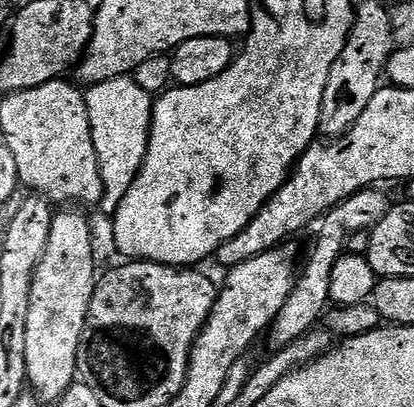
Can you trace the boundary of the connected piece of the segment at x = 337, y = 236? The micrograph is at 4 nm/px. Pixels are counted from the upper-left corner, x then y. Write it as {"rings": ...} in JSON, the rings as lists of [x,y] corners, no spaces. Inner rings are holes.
{"rings":[[[372,187],[357,191],[352,197],[340,201],[319,218],[314,226],[316,229],[315,238],[311,241],[311,254],[308,257],[306,254],[305,264],[299,276],[295,278],[293,291],[289,299],[285,299],[285,307],[281,307],[275,321],[272,321],[269,326],[272,350],[289,347],[293,339],[297,339],[302,333],[307,333],[320,324],[331,301],[329,275],[333,271],[333,263],[337,263],[337,259],[343,256],[347,248],[347,236],[362,229],[370,230],[393,208],[393,201],[390,201],[381,190],[382,188]]]}

